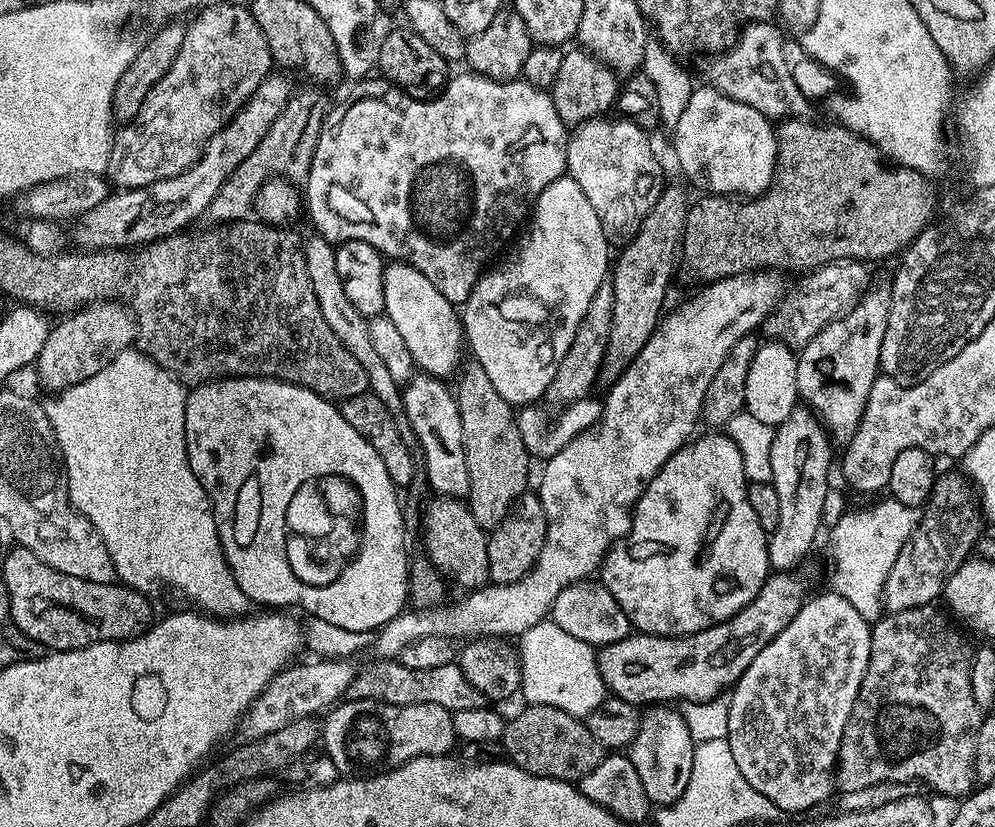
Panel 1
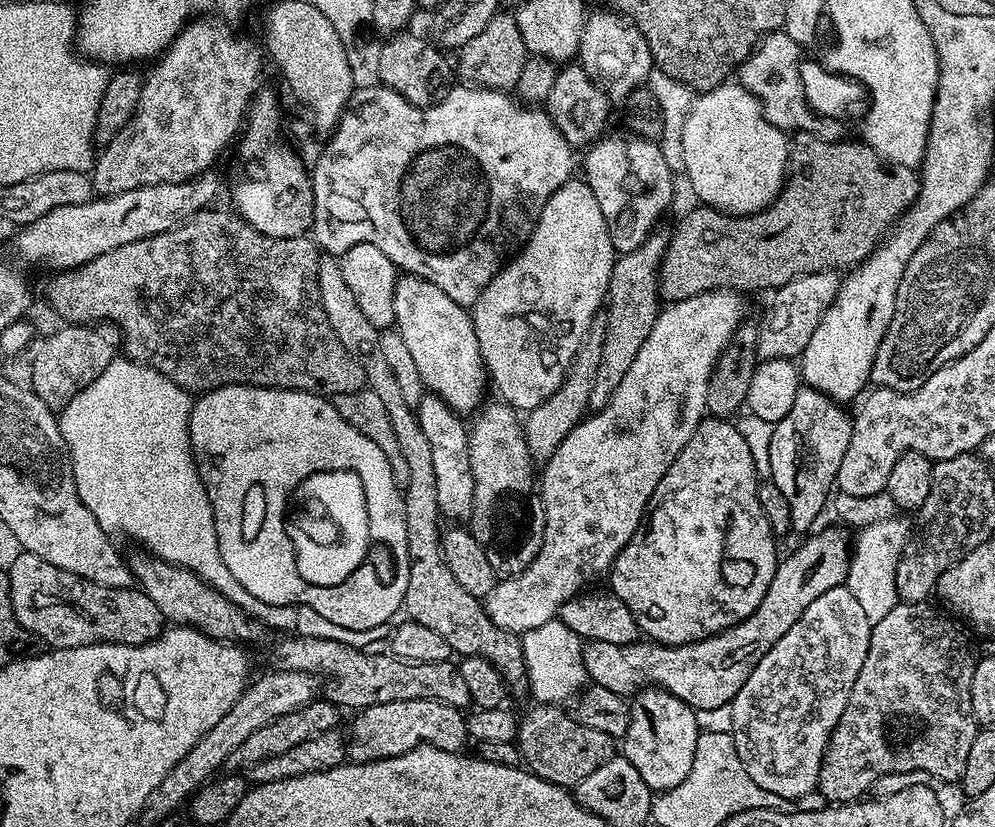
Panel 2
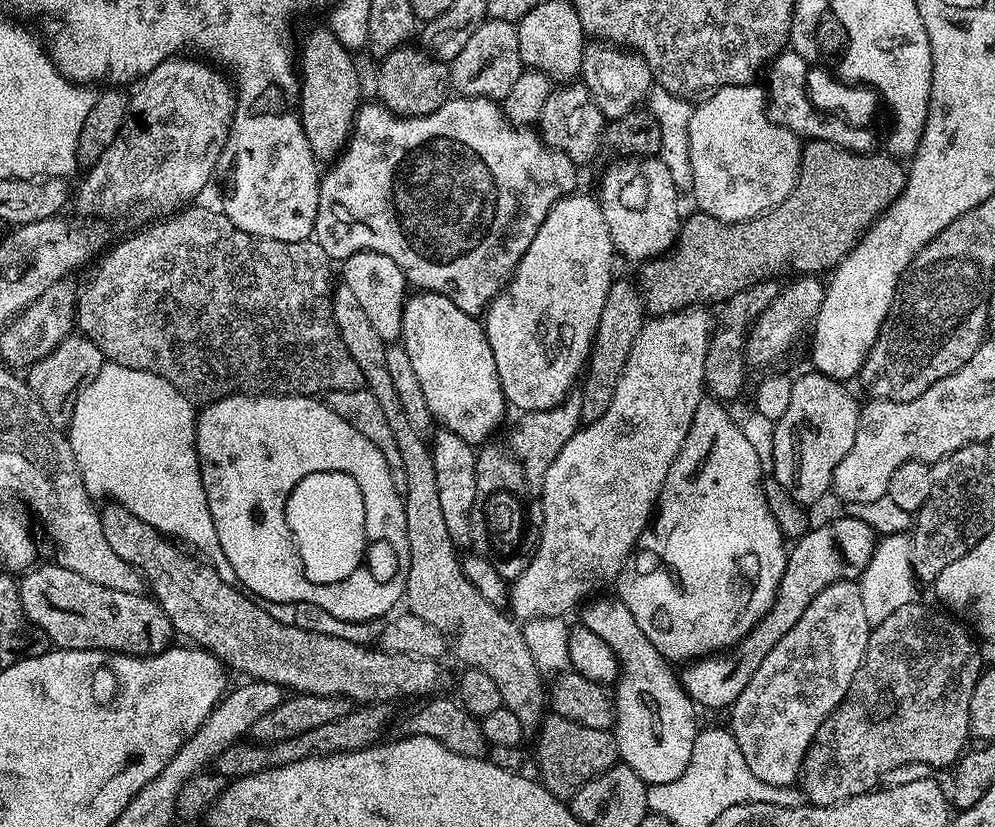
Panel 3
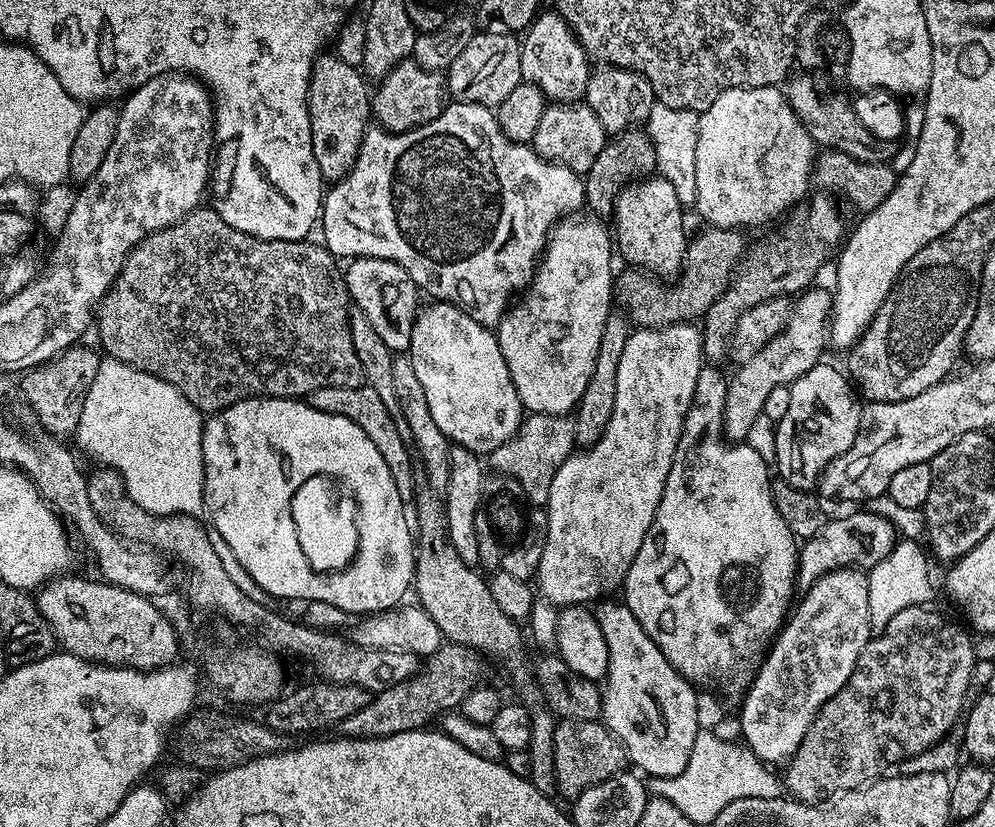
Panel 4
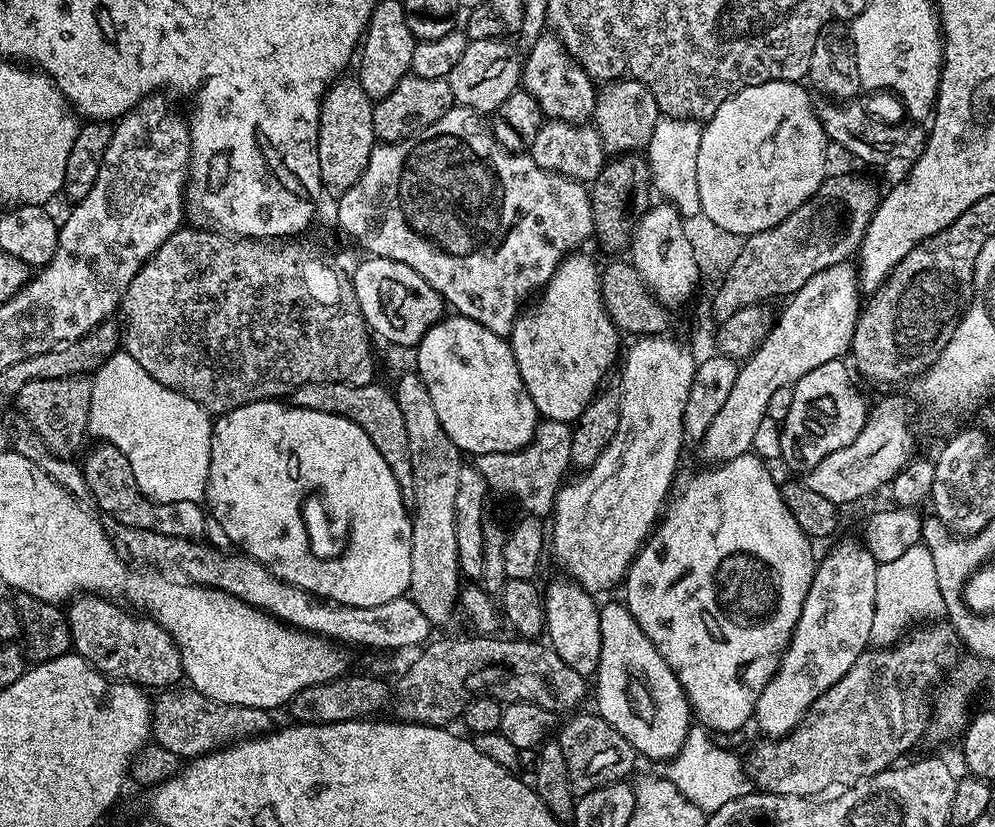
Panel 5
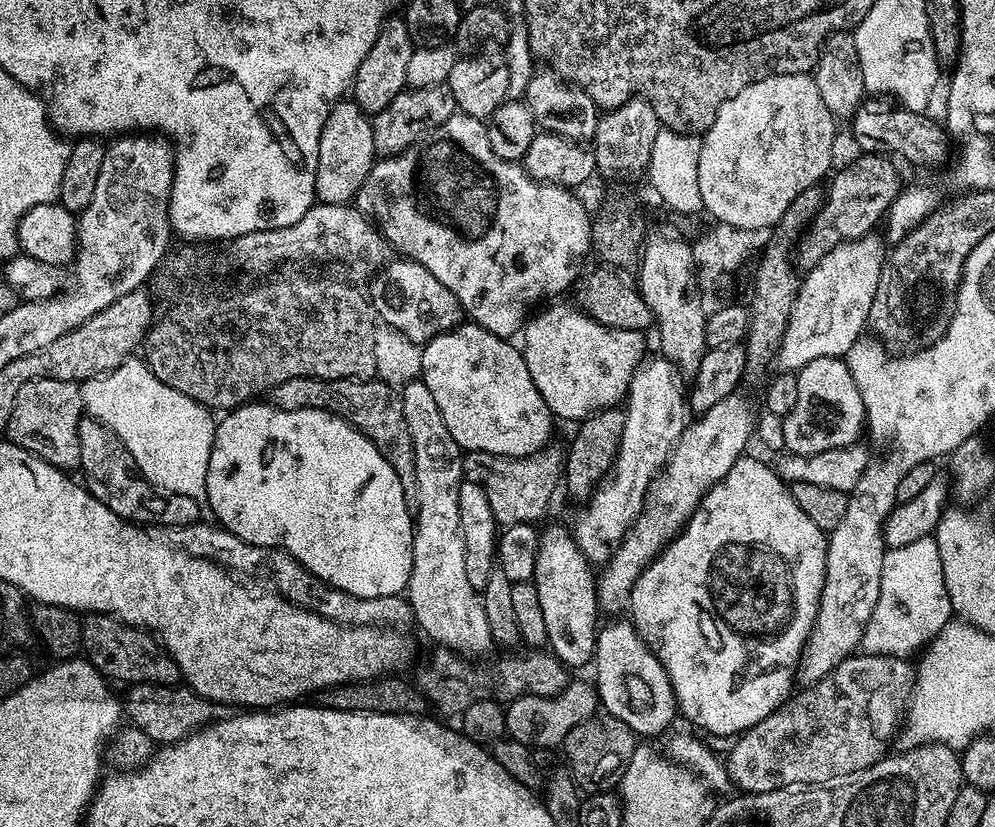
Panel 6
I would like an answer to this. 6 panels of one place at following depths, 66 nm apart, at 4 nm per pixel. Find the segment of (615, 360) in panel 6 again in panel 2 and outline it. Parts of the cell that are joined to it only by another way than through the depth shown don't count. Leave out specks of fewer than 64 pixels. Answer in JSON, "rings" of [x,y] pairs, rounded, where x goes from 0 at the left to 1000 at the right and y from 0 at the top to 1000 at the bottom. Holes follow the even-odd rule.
{"rings":[[[583,215],[570,218],[551,241],[537,278],[522,304],[498,330],[472,372],[486,445],[493,468],[503,473],[502,482],[506,487],[520,496],[534,496],[545,491],[545,486],[565,467],[567,449],[577,428],[581,428],[581,418],[591,403],[593,389],[608,366],[620,308],[593,225]]]}

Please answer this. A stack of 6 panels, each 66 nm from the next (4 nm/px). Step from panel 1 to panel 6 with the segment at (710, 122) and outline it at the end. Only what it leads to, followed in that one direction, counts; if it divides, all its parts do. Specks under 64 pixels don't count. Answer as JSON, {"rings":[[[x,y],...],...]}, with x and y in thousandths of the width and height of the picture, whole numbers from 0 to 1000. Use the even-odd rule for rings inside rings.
{"rings":[[[813,88],[771,92],[752,102],[750,109],[726,123],[726,133],[722,133],[718,152],[707,161],[702,193],[702,222],[706,225],[707,255],[713,256],[720,271],[733,271],[746,278],[779,276],[802,235],[812,226],[823,224],[827,213],[831,214],[837,207],[840,151],[841,143],[826,123],[820,98]]]}

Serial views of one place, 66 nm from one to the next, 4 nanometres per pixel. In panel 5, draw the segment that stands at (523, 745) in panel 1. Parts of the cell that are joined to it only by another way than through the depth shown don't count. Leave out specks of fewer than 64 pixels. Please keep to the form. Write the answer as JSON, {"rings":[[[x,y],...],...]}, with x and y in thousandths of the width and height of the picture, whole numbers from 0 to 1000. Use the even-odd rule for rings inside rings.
{"rings":[[[579,863],[561,890],[565,902],[565,913],[569,917],[569,931],[573,936],[573,946],[580,959],[586,960],[593,955],[601,955],[610,948],[624,947],[635,933],[641,920],[641,911],[609,873],[602,863],[583,866]]]}

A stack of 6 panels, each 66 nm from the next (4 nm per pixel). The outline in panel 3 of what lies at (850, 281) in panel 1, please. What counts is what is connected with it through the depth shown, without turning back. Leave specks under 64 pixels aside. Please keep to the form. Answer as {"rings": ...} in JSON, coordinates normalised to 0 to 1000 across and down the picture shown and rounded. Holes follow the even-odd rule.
{"rings":[[[808,331],[791,348],[785,347],[783,356],[770,370],[770,375],[756,392],[756,398],[750,406],[750,418],[748,420],[748,432],[753,441],[776,440],[783,430],[788,430],[796,421],[796,415],[804,406],[804,400],[808,395],[819,388],[822,375],[828,364],[829,340],[816,331]]]}

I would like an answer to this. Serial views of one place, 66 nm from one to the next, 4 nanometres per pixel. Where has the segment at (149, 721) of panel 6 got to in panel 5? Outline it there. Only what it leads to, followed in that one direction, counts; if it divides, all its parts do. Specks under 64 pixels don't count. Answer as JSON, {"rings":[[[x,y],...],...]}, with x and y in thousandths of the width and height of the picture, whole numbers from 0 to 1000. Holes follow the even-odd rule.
{"rings":[[[165,834],[153,851],[153,890],[156,898],[162,900],[171,912],[182,917],[196,917],[204,914],[207,909],[215,909],[239,895],[248,895],[255,890],[264,890],[267,885],[274,884],[275,874],[271,867],[270,857],[239,854],[238,851],[224,851],[218,846],[207,844],[201,837],[177,837],[181,834]]]}

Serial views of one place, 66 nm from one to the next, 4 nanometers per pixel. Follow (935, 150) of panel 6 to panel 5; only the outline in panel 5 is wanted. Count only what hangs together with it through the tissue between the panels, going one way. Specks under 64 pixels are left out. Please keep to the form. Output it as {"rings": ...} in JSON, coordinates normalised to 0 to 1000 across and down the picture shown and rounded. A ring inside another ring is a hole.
{"rings":[[[852,120],[847,123],[828,123],[824,126],[822,139],[824,154],[837,175],[849,179],[860,193],[868,198],[888,198],[891,193],[922,193],[929,180],[930,156],[921,150],[887,150],[879,145],[866,127],[863,120]]]}

